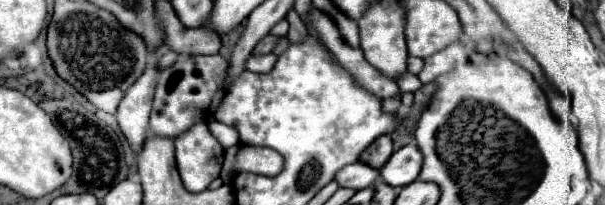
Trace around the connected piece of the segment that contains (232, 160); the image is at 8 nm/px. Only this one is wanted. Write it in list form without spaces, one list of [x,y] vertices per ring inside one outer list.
[[[231,146],[225,150],[225,164],[221,168],[221,178],[225,184],[239,174],[239,172],[253,172],[253,174],[265,174],[273,176],[281,172],[283,158],[275,150],[241,150],[241,146]]]

